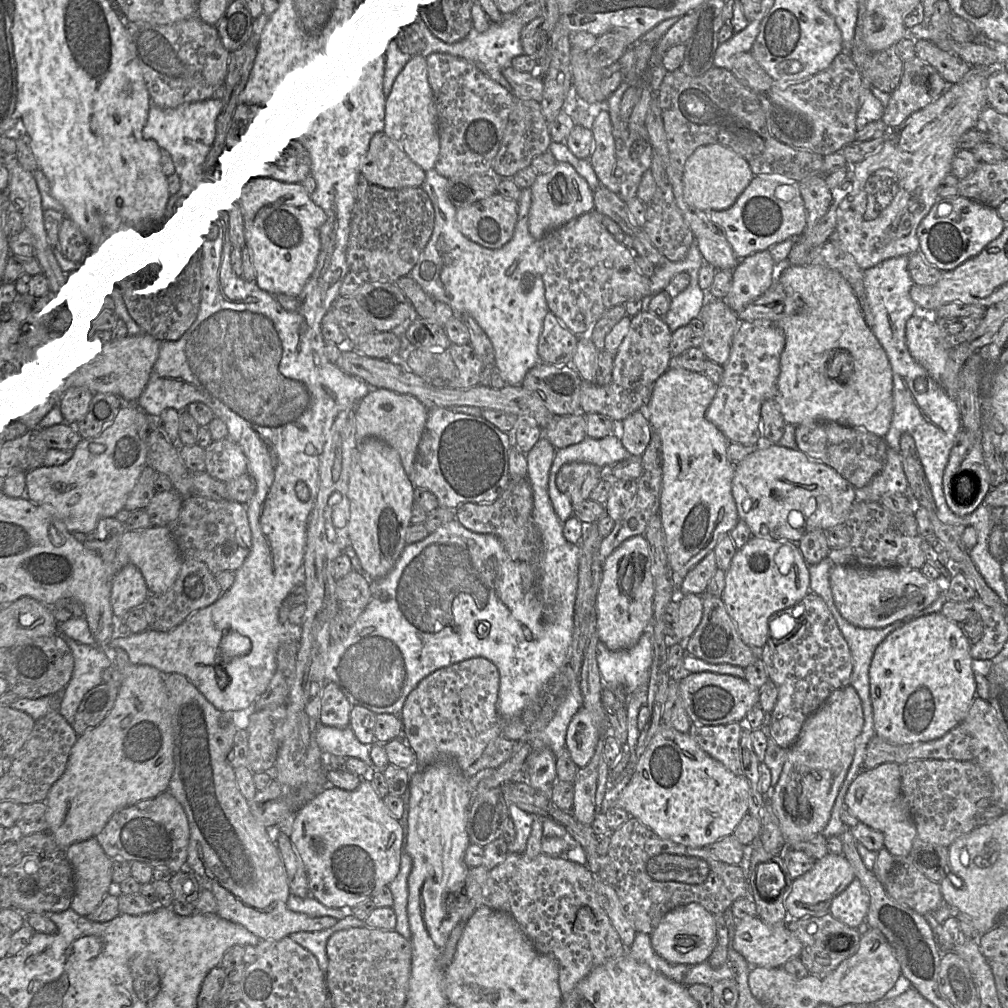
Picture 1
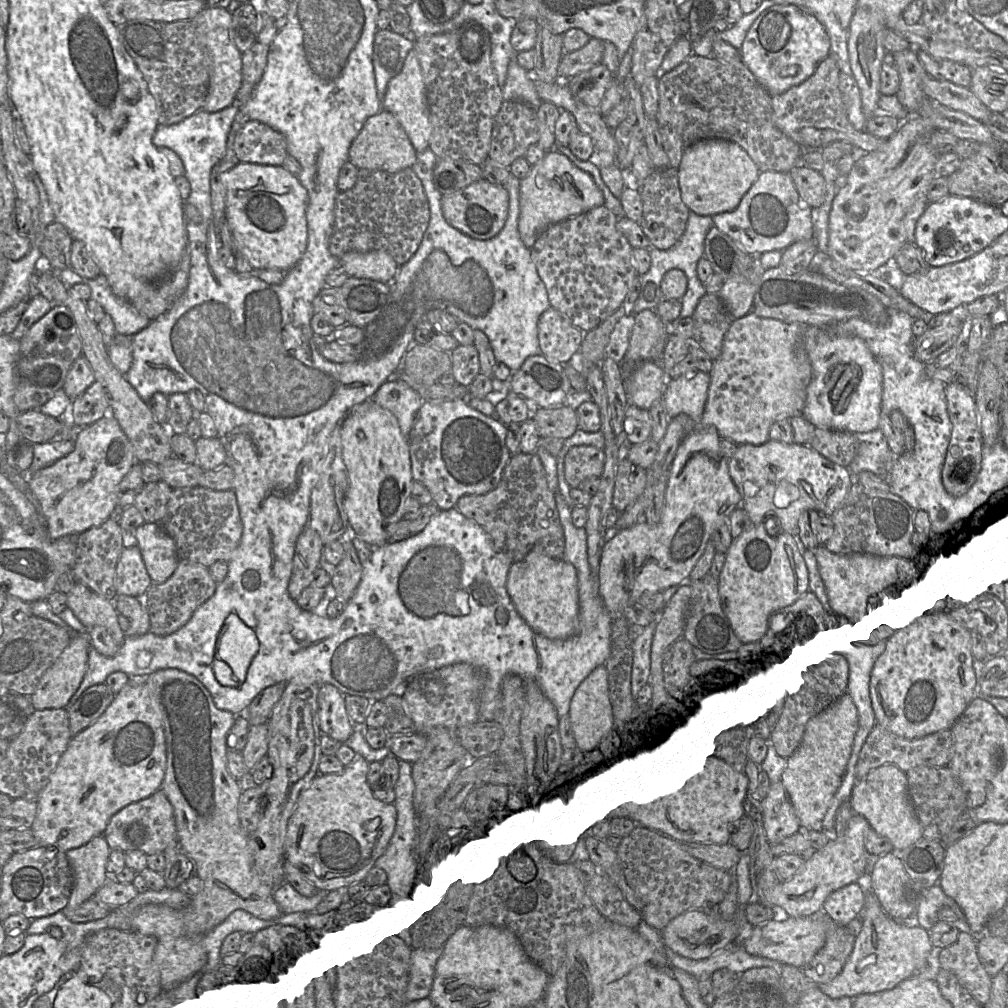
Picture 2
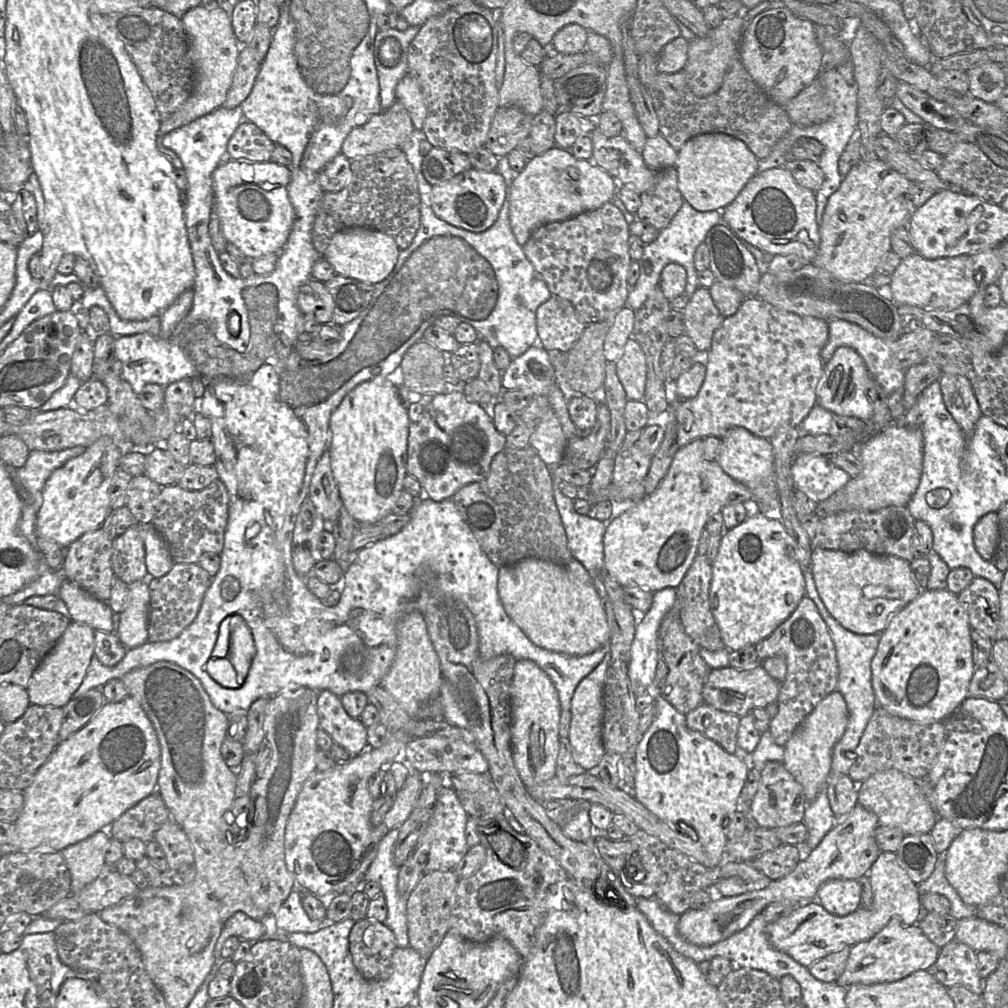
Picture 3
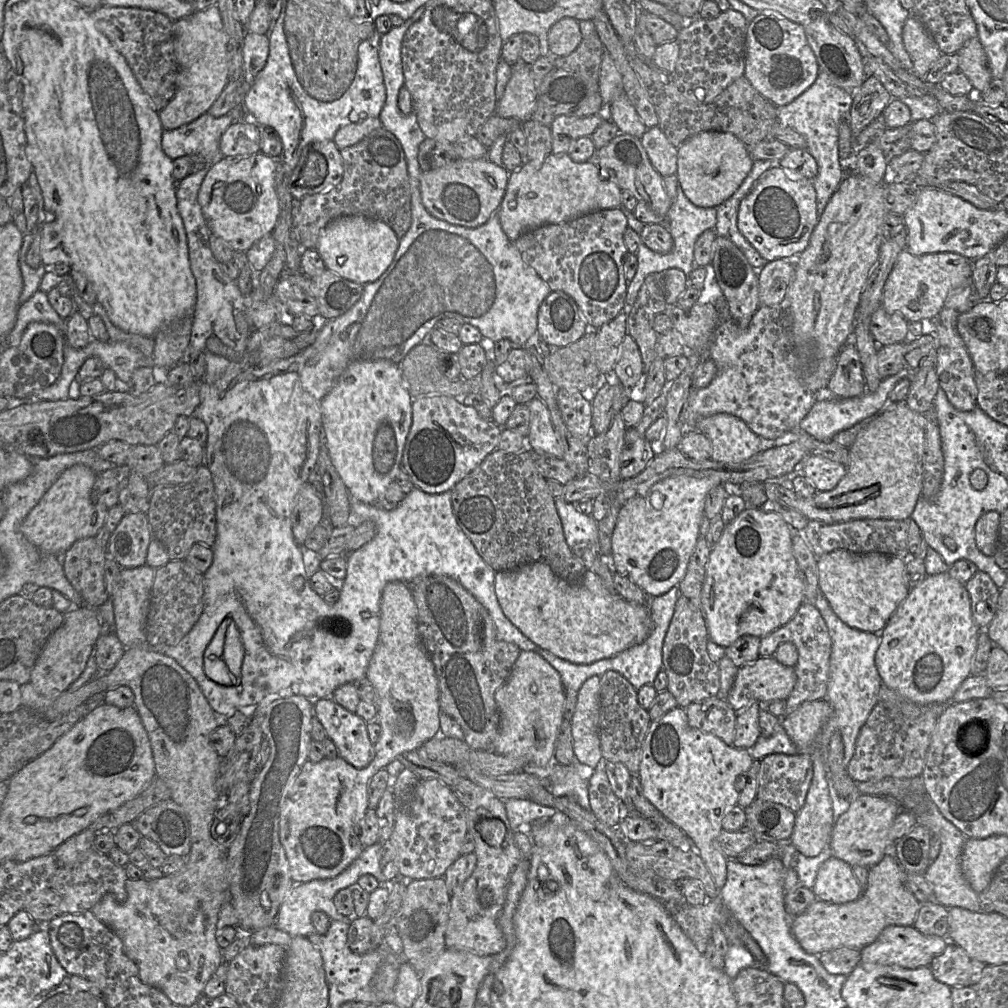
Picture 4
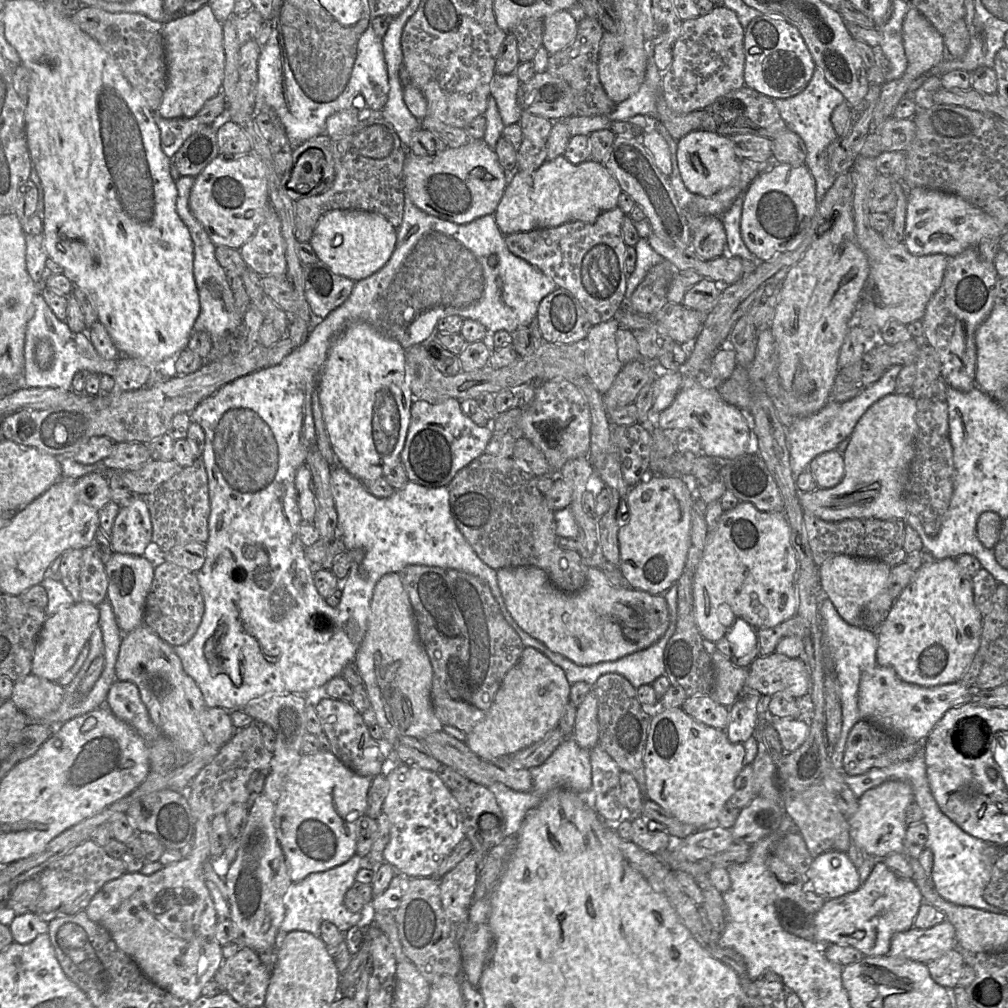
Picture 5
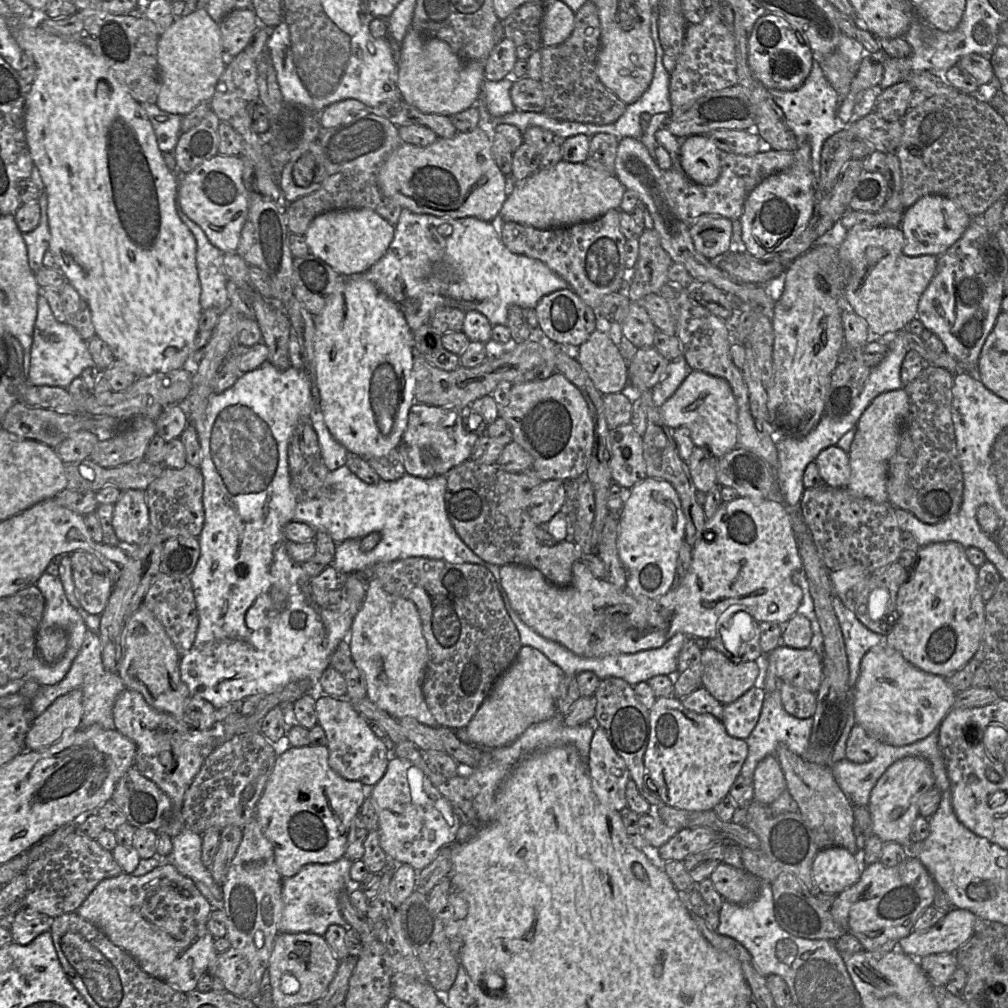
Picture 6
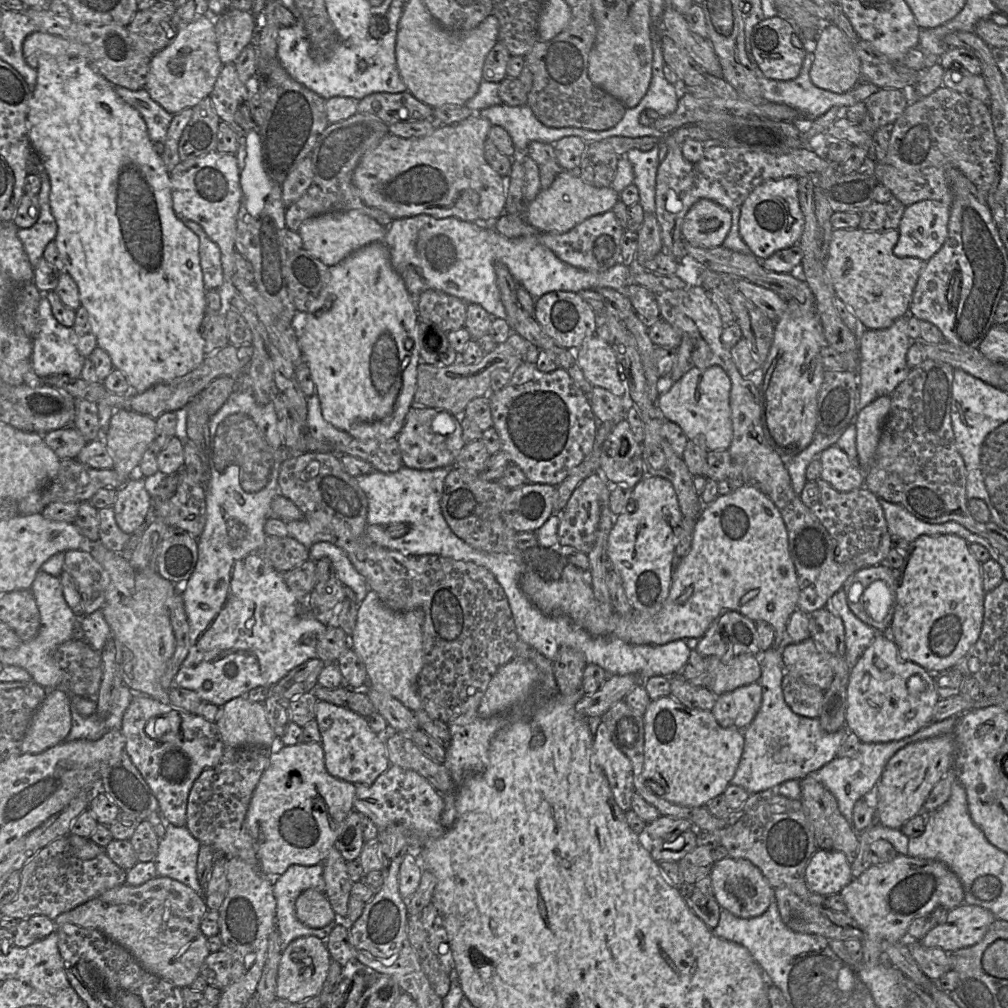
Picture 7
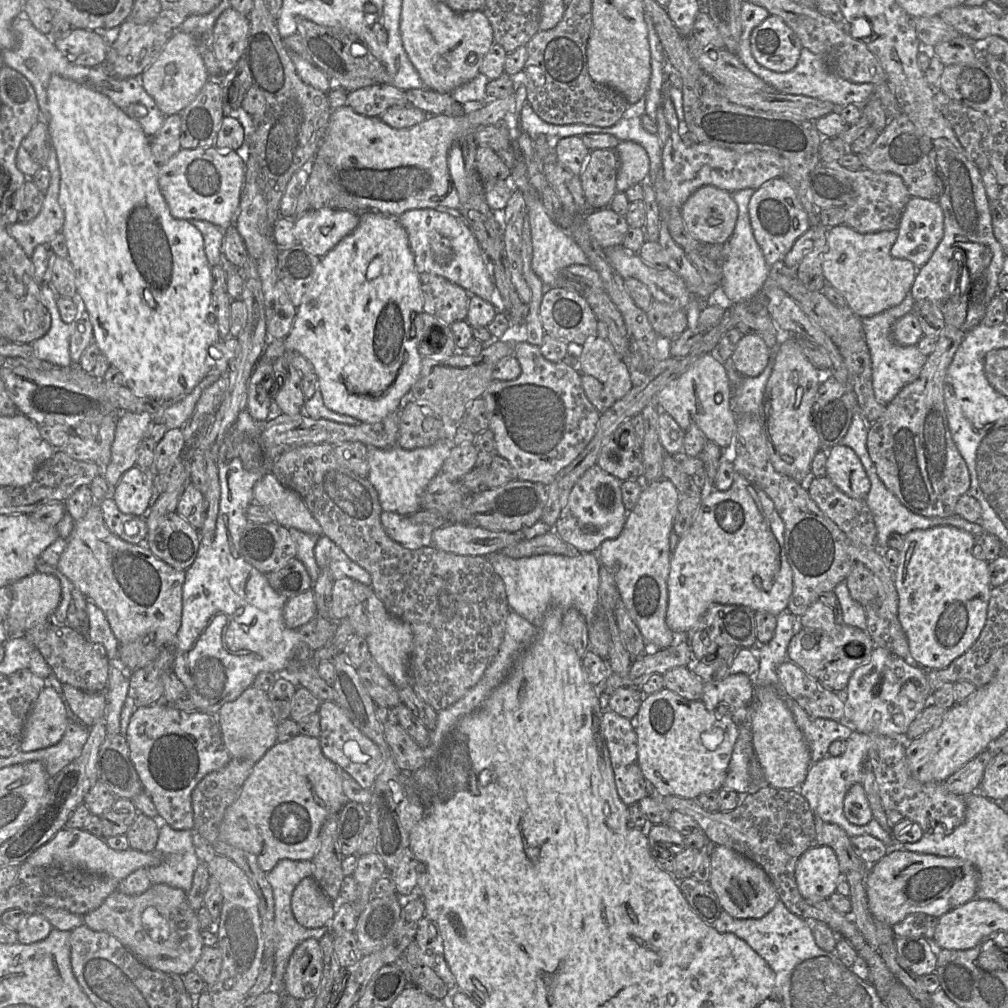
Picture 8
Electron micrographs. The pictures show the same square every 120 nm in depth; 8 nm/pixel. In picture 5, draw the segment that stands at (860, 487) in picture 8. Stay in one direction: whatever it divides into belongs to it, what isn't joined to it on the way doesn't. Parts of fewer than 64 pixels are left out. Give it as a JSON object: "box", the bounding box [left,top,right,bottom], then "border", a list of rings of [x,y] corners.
{"box":[808,450,844,488],"border":[[[836,450],[824,452],[812,459],[808,468],[818,488],[833,488],[844,476],[843,454]]]}

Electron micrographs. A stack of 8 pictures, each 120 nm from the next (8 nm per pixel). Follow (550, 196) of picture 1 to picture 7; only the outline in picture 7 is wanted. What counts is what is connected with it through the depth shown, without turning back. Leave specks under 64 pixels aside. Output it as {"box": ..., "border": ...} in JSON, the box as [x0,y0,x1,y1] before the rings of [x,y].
{"box":[523,170,619,233],"border":[[[561,170],[555,177],[551,186],[546,190],[541,190],[536,198],[525,205],[523,218],[532,227],[541,232],[549,233],[566,233],[572,228],[585,221],[586,219],[611,211],[614,205],[619,200],[619,193],[611,187],[597,188],[586,184],[578,175],[577,172],[569,172]]]}

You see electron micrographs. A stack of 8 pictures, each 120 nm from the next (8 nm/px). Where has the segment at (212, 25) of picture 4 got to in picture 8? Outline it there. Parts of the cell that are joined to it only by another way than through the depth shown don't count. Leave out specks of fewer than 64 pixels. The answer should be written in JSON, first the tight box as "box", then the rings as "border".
{"box":[141,30,210,117],"border":[[[181,30],[175,31],[157,59],[141,74],[144,90],[153,98],[165,117],[179,114],[210,79],[200,53],[199,42],[201,40],[196,36]]]}

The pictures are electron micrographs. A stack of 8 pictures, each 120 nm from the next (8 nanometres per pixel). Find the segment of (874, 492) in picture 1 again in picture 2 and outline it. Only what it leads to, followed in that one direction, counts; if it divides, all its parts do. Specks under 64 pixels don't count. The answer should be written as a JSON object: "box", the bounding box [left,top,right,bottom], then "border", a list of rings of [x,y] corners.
{"box":[846,429,898,480],"border":[[[880,429],[854,434],[858,440],[858,449],[853,461],[846,468],[849,468],[853,476],[867,470],[884,480],[898,455],[891,451]]]}

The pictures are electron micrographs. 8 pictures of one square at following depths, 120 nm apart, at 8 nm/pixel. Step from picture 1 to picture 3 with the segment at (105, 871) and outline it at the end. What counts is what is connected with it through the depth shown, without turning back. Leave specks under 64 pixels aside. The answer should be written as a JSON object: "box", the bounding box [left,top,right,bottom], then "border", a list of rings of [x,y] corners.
{"box":[61,830,110,894],"border":[[[99,830],[61,851],[71,876],[71,894],[80,891],[98,877],[106,863],[105,852],[110,839],[110,834]]]}

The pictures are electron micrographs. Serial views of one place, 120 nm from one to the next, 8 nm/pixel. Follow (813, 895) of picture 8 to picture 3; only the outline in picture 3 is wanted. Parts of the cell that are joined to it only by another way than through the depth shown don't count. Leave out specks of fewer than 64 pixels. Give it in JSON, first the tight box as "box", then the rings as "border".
{"box":[817,879,861,916],"border":[[[831,879],[818,889],[817,901],[829,913],[846,916],[861,907],[861,888],[857,880]]]}

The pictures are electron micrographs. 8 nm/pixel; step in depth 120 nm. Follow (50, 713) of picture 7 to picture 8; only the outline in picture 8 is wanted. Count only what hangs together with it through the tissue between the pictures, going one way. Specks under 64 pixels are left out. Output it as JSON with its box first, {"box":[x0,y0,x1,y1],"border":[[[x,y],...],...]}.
{"box":[21,686,69,752],"border":[[[45,686],[26,719],[21,751],[30,752],[57,744],[64,736],[69,722],[62,698],[53,687]]]}

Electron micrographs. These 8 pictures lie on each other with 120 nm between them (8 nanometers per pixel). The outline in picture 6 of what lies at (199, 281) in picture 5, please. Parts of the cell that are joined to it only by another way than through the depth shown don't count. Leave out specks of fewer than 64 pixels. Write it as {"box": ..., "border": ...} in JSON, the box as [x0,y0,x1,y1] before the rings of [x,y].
{"box":[175,194,230,311],"border":[[[178,194],[175,207],[180,219],[196,239],[196,266],[201,284],[201,308],[202,310],[216,308],[223,311],[230,305],[227,293],[228,278],[223,265],[224,253],[212,245],[204,231],[185,215],[178,202]]]}

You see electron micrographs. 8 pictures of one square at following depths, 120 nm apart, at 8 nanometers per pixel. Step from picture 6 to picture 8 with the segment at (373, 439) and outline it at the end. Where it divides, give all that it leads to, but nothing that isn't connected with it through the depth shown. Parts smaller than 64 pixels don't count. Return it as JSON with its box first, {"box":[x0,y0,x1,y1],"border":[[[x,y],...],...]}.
{"box":[284,211,425,423],"border":[[[375,211],[361,212],[359,216],[360,221],[355,230],[319,259],[313,279],[297,307],[292,327],[284,339],[284,345],[287,350],[298,352],[313,365],[317,377],[317,387],[326,408],[351,416],[360,423],[375,423],[397,410],[401,398],[410,391],[419,376],[422,357],[419,354],[418,345],[423,333],[425,312],[423,311],[420,275],[415,267],[415,257],[409,245],[407,232],[399,223],[398,218]]]}

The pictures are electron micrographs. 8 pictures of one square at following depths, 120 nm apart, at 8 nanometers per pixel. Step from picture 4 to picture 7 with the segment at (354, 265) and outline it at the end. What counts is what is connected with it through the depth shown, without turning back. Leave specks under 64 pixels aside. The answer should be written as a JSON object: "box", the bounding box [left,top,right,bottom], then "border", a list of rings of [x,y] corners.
{"box":[297,210,387,267],"border":[[[351,210],[326,213],[307,219],[297,233],[302,239],[303,249],[330,267],[370,243],[384,241],[387,228],[363,212]]]}

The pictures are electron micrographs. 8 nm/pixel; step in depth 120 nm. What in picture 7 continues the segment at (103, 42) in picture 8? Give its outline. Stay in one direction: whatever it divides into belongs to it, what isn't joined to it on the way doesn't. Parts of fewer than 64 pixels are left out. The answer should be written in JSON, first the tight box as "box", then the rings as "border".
{"box":[22,30,89,69],"border":[[[41,30],[29,34],[22,46],[26,63],[36,69],[41,55],[66,56],[89,62],[89,49],[80,43]]]}

